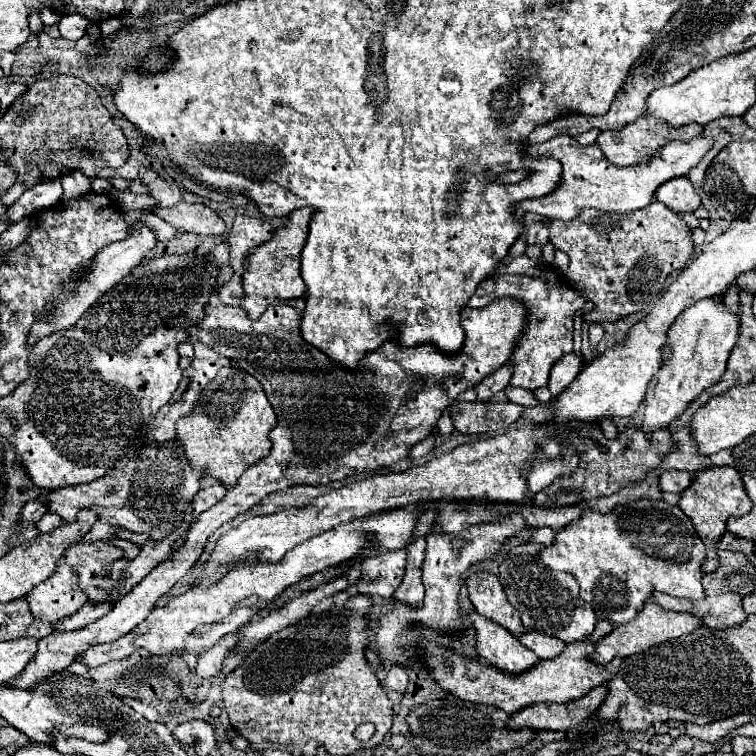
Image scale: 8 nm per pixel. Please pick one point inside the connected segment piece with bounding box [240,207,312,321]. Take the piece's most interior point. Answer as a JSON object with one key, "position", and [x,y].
{"position":[271,273]}

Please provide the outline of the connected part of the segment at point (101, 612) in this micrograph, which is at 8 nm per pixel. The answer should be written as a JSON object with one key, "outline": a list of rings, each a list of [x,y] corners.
{"outline":[[[110,599],[108,603],[104,601],[104,605],[86,603],[86,605],[84,605],[82,609],[78,609],[74,615],[58,621],[58,623],[56,623],[56,629],[58,629],[58,631],[72,631],[72,629],[80,629],[80,627],[84,627],[84,625],[90,625],[90,623],[94,623],[96,619],[104,617],[104,615],[112,609],[114,603],[116,603],[116,599]]]}

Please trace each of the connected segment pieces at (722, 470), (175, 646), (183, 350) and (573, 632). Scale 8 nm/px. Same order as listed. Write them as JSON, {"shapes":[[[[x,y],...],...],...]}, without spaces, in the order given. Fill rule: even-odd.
{"shapes":[[[[708,467],[694,473],[692,485],[682,491],[678,507],[690,517],[696,533],[700,535],[702,543],[706,545],[706,559],[702,563],[704,573],[712,573],[718,567],[718,555],[716,555],[716,543],[726,531],[726,519],[732,515],[744,515],[752,509],[752,501],[748,499],[742,479],[734,467]]],[[[416,505],[416,507],[412,507],[410,513],[404,511],[404,507],[402,507],[402,509],[384,511],[380,515],[368,515],[364,519],[356,519],[352,523],[346,523],[346,525],[330,529],[322,535],[316,535],[316,539],[308,539],[308,543],[294,547],[278,563],[260,563],[260,567],[236,567],[236,571],[228,573],[226,579],[220,579],[220,583],[216,583],[214,587],[210,587],[206,591],[188,589],[186,593],[168,601],[164,607],[152,609],[152,615],[148,615],[148,619],[144,619],[144,623],[140,623],[140,627],[134,627],[128,635],[120,637],[118,641],[102,643],[102,645],[96,645],[96,647],[84,651],[82,663],[86,663],[88,667],[98,667],[102,663],[108,663],[108,659],[126,659],[138,647],[146,649],[152,655],[172,655],[172,653],[180,655],[182,651],[200,653],[204,649],[210,649],[220,637],[224,637],[226,633],[236,631],[238,627],[248,623],[252,619],[252,615],[256,615],[270,601],[274,601],[280,591],[298,583],[302,577],[314,575],[322,569],[346,563],[350,559],[364,559],[366,553],[374,555],[376,549],[388,551],[388,549],[406,547],[412,539],[414,523],[416,523],[418,513],[422,509],[426,509],[426,505]],[[252,595],[258,597],[256,605],[238,607],[244,599],[248,599]],[[204,623],[218,623],[218,627],[208,631],[208,639],[196,641],[194,629]]],[[[180,343],[178,345],[178,353],[180,353],[180,367],[182,369],[186,369],[188,365],[190,365],[190,361],[192,361],[192,355],[194,355],[194,351],[192,351],[192,343]]],[[[514,555],[500,565],[500,583],[508,601],[518,609],[520,619],[528,631],[540,631],[562,639],[564,643],[586,639],[596,623],[596,615],[578,593],[578,581],[570,573],[546,567],[536,555]]]]}

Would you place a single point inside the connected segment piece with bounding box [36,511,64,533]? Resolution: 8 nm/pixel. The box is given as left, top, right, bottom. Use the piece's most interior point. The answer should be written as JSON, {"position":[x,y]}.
{"position":[50,521]}

